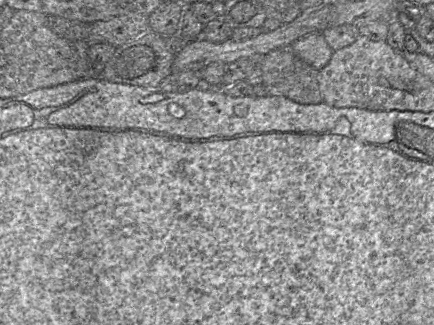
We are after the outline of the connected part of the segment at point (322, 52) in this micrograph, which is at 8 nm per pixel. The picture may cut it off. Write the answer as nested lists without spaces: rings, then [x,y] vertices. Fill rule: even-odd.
[[[311,33],[291,46],[291,51],[316,69],[322,69],[330,62],[335,52],[322,33]]]

